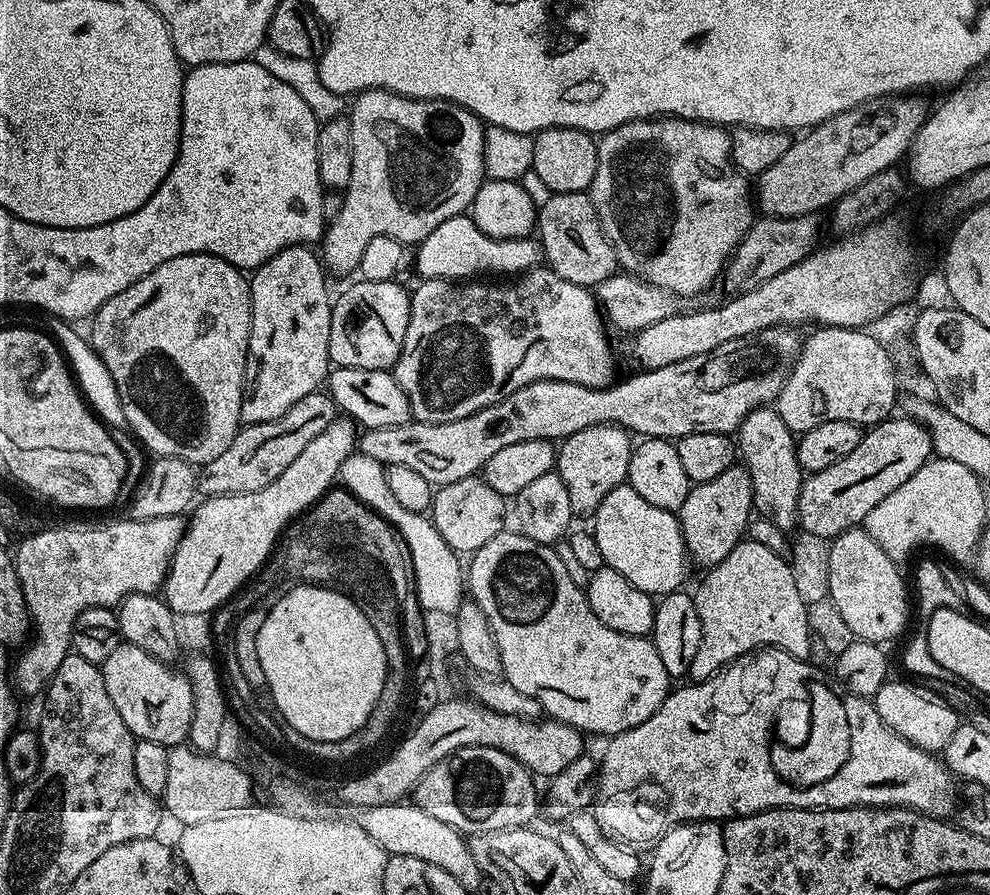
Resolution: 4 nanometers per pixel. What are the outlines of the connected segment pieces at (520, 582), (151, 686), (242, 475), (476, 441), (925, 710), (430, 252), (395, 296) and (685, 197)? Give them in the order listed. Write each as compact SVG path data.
M502 530L494 538L490 538L490 542L486 542L486 546L482 546L476 552L471 553L472 565L467 565L466 568L466 588L470 593L471 603L477 604L482 610L482 614L486 614L488 625L496 639L498 654L502 654L503 679L508 680L510 686L514 686L514 690L522 690L522 694L537 700L541 709L551 719L574 726L582 734L593 732L596 736L611 738L617 736L619 732L625 732L642 722L646 722L646 718L650 718L650 714L654 714L654 710L658 710L662 706L662 702L670 691L668 671L666 666L662 666L662 658L658 658L658 650L653 646L651 639L648 636L627 636L618 630L610 630L610 626L602 623L598 614L594 614L594 610L590 610L585 589L581 585L580 588L576 585L576 580L572 577L573 569L566 563L563 555L560 557L555 552L557 549L553 545L534 542L534 538L525 536L519 530L508 531Z
M122 642L102 665L106 694L122 714L122 722L132 735L165 746L183 744L188 739L194 714L192 687L183 671L175 672L171 663L146 654L138 646Z
M317 390L306 394L306 398L302 398L302 402L290 406L290 410L286 410L286 414L282 414L282 418L274 418L274 422L262 422L241 427L234 442L230 442L230 446L226 446L226 451L218 454L218 458L214 458L214 462L205 464L199 469L199 491L205 497L229 496L239 492L262 490L266 486L270 486L270 482L274 482L274 478L278 478L278 474L282 474L282 470L286 470L286 466L290 466L290 462L294 462L294 458L298 458L298 454L302 454L302 450L306 450L307 444L314 442L314 438L318 438L318 434L322 434L322 430L326 430L326 426L330 426L330 422L337 419L337 416L338 409L331 396L327 391Z
M792 326L758 330L758 334L722 342L718 350L670 366L637 371L637 376L628 376L621 384L614 382L606 388L587 388L561 380L530 382L502 398L502 402L454 422L431 424L413 419L399 426L361 431L358 451L385 466L407 466L432 485L443 486L477 475L498 450L514 446L514 442L559 442L595 424L627 428L640 438L671 441L690 434L732 434L746 414L778 398L800 356L802 336L796 332Z
M889 678L876 692L874 703L878 710L878 718L882 718L882 722L890 726L890 730L894 730L894 734L898 734L906 742L933 754L943 753L946 742L954 738L954 730L958 730L962 716L959 716L946 701L939 700L934 693L919 688L924 686L904 680Z
M471 215L455 216L434 234L421 240L416 252L416 268L426 280L467 281L469 278L484 278L487 272L504 272L500 274L519 274L535 268L541 263L542 249L535 239L499 240L490 238L490 234L482 234L473 222Z
M363 278L357 279L357 284L352 284L339 297L335 297L332 306L332 321L330 322L330 342L328 343L328 359L337 368L357 368L358 370L388 370L395 365L396 360L400 356L402 350L402 342L406 338L406 326L410 322L410 306L412 305L412 297L409 289L404 289L402 285L396 284L395 279L386 281L368 281Z
M666 116L655 120L631 120L628 124L618 126L614 130L603 133L596 140L596 153L598 154L598 166L594 170L594 182L590 189L590 195L594 202L594 210L602 222L602 230L606 238L612 243L612 249L616 255L617 265L627 275L637 276L639 280L650 282L659 288L665 288L677 298L683 296L696 296L704 292L716 280L716 275L723 273L726 261L732 255L733 250L742 242L754 223L754 200L748 197L749 177L743 172L736 171L732 163L732 137L719 124L703 124L701 120L679 120L676 116Z

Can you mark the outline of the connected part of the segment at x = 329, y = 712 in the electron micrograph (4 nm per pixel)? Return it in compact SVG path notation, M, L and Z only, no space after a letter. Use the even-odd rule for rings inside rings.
M311 582L297 583L295 586L289 587L285 592L288 593L277 604L275 602L271 605L268 617L262 625L262 630L258 630L257 640L258 659L262 664L262 671L268 684L268 692L273 696L276 703L279 719L284 719L289 724L287 727L291 731L318 742L338 742L350 738L350 734L358 731L366 722L366 718L370 718L370 714L382 694L382 686L388 677L388 659L384 653L382 642L378 638L378 634L374 634L374 626L370 626L366 614L362 614L362 610L349 596L343 596L341 592L335 592L329 588L319 588L317 584Z

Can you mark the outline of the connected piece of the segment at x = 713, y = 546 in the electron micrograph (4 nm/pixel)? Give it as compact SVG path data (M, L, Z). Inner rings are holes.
M733 466L722 470L718 478L710 478L710 482L692 484L678 513L685 550L691 563L701 564L701 569L707 570L722 562L722 558L726 558L726 554L745 539L753 516L752 479L747 468Z

